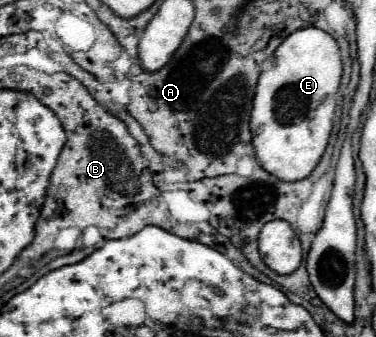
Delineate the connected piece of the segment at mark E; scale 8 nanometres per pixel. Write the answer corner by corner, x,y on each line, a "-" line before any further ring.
315,26
299,28
281,42
281,46
273,52
273,56
261,64
261,68
263,72
257,82
253,112
251,112
251,134
253,134
255,156
259,164
269,174
275,174
277,178
283,178
285,182
303,180
313,172
313,168
321,160
333,130
335,94
339,90
339,82
343,74
339,44
329,32
321,28

